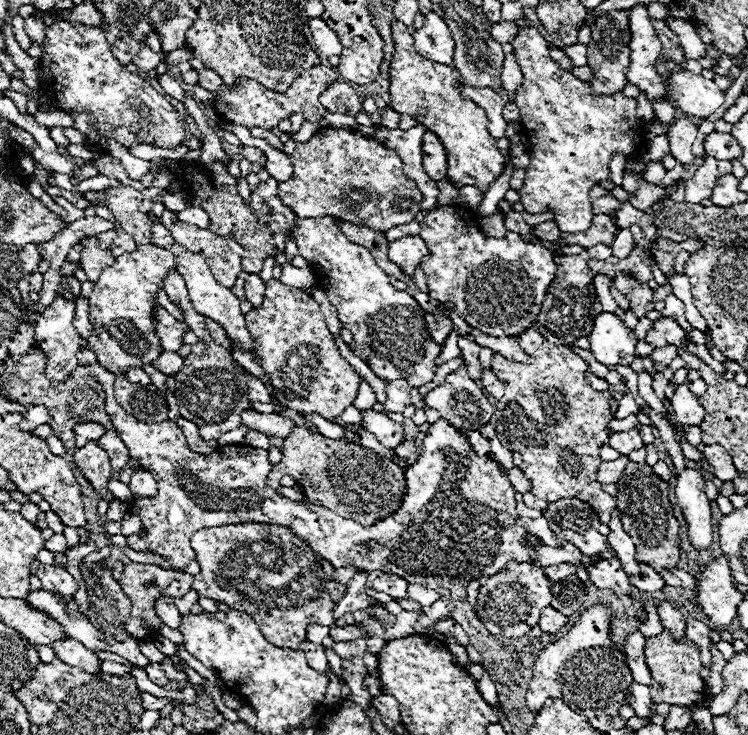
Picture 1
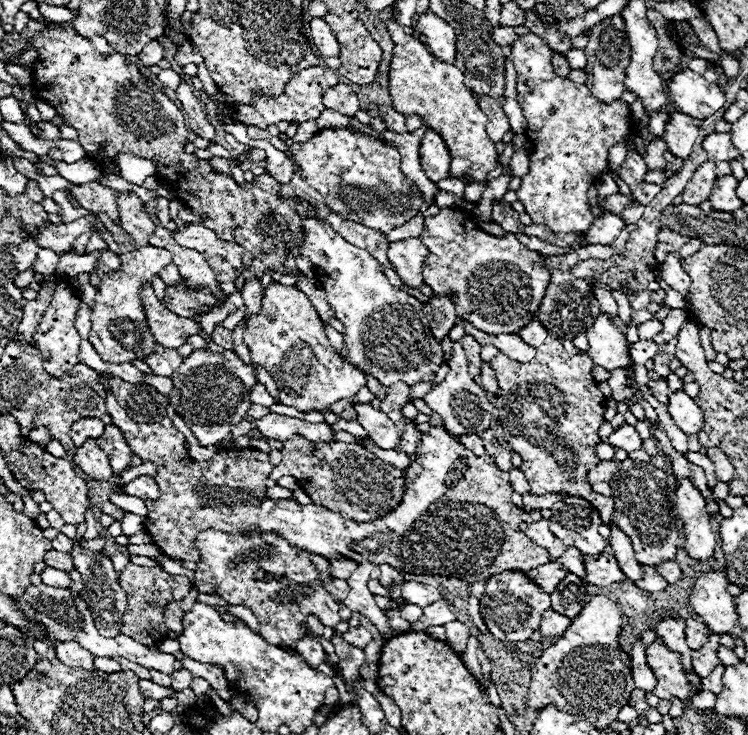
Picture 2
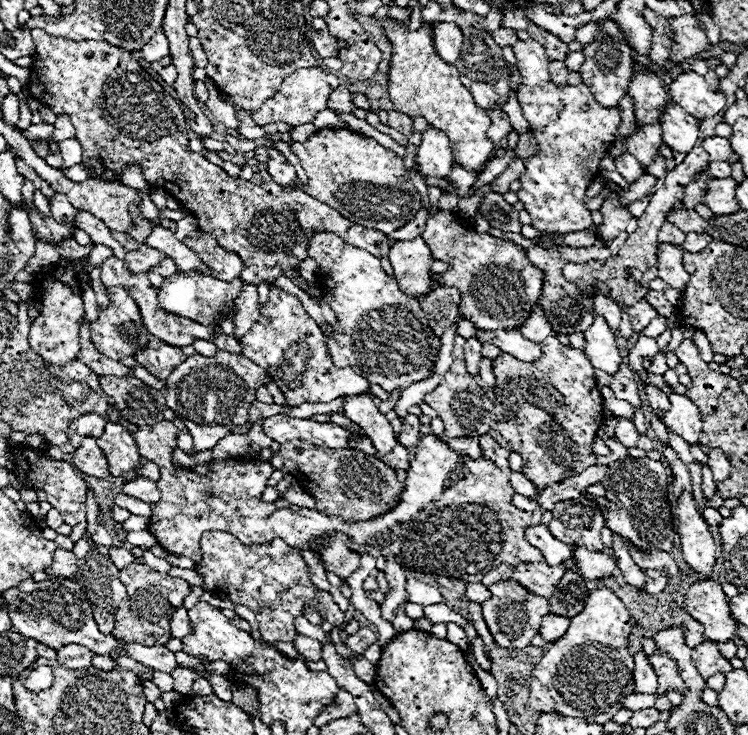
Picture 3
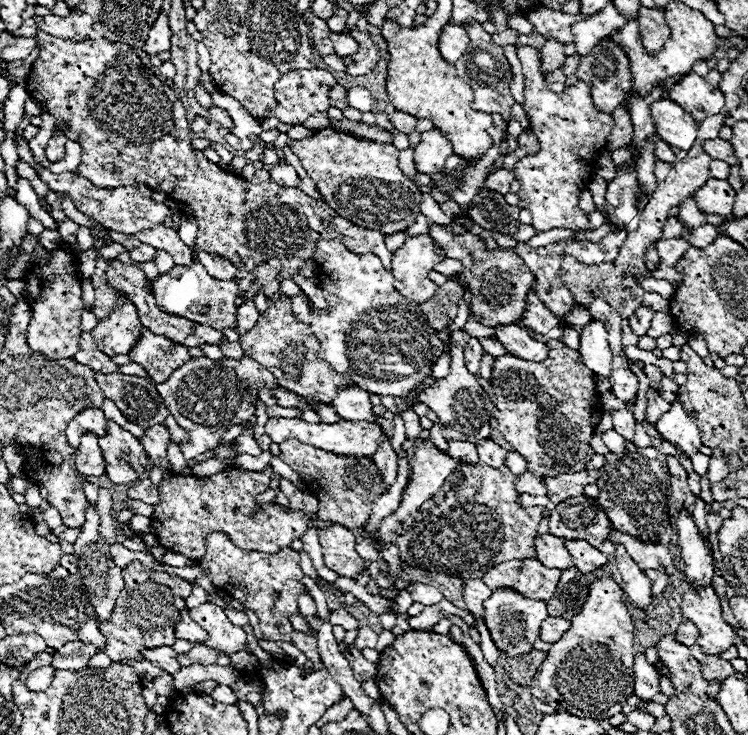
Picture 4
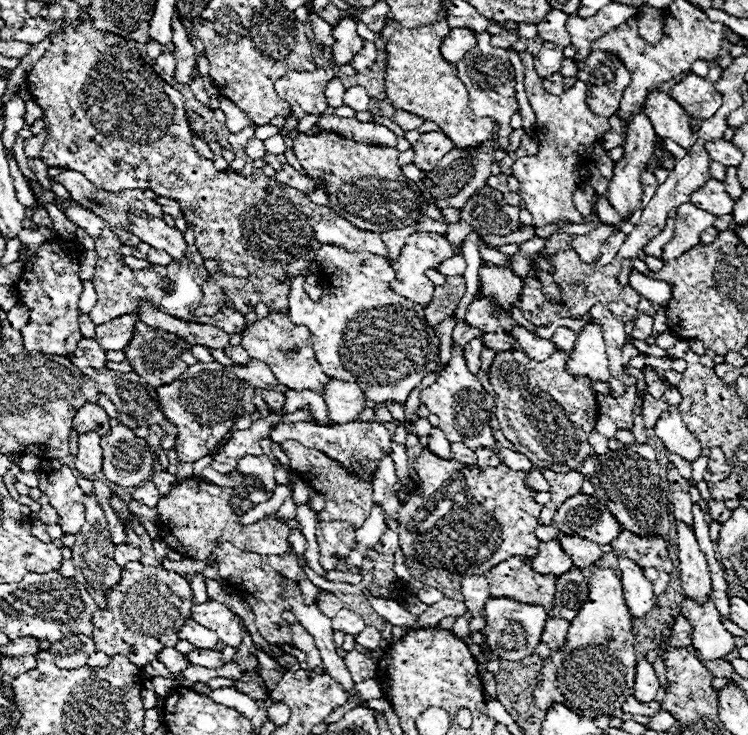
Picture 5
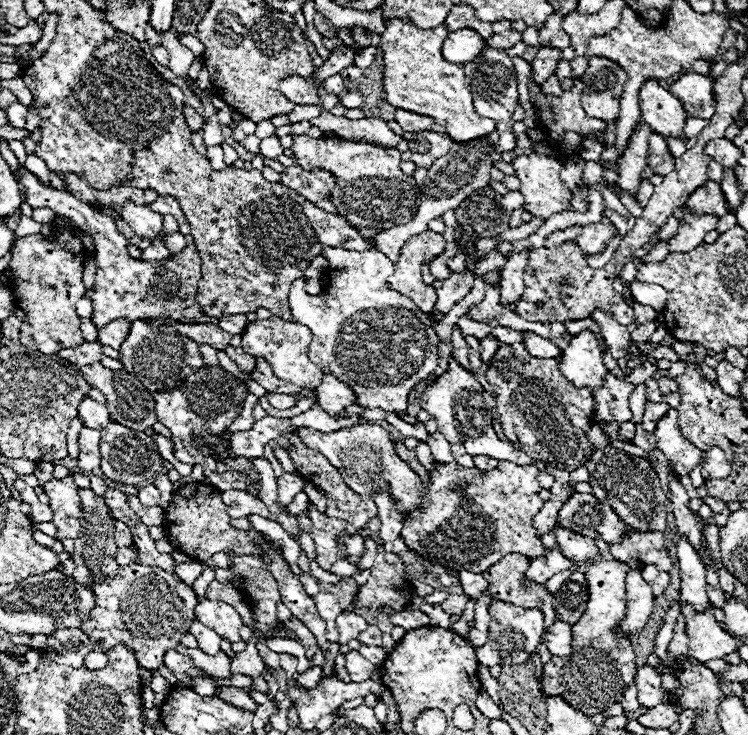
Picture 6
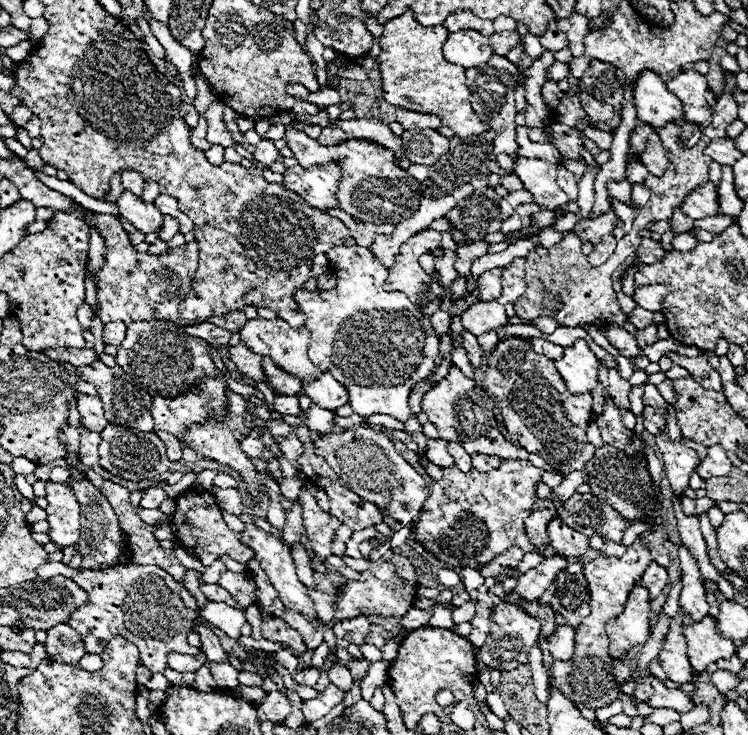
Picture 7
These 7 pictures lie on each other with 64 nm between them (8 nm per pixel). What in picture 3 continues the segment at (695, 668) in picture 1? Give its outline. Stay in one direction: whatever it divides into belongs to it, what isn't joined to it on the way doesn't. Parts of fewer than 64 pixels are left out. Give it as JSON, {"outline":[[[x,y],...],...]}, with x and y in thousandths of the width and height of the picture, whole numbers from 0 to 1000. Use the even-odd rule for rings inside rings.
{"outline":[[[880,884],[872,893],[866,893],[866,898],[869,898],[874,914],[880,914],[880,944],[890,944],[893,936],[906,939],[909,944],[914,941],[914,928],[904,912],[901,898],[882,893]]]}

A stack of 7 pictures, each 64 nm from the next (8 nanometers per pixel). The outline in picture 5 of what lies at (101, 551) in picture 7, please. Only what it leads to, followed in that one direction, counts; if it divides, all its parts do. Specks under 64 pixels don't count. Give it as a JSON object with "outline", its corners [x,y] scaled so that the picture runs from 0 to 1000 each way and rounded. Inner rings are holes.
{"outline":[[[115,672],[112,675],[112,694],[115,694],[115,713],[102,727],[102,740],[96,746],[96,762],[99,762],[99,770],[102,770],[99,786],[104,792],[115,795],[115,803],[120,805],[120,811],[126,814],[126,819],[134,827],[142,827],[139,805],[144,800],[152,800],[152,795],[158,795],[163,773],[152,765],[152,737],[147,735],[147,724],[144,724],[144,710],[142,710],[139,694],[136,694],[136,688],[134,688],[134,683],[128,680],[126,672]]]}

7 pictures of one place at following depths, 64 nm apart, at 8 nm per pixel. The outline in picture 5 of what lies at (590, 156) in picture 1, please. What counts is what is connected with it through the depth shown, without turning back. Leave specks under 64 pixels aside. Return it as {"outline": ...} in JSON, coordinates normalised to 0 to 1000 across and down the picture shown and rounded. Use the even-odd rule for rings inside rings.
{"outline":[[[695,71],[703,95],[703,131],[717,155],[714,180],[722,190],[719,210],[695,214],[687,220],[687,242],[695,248],[693,264],[701,272],[701,283],[714,294],[714,307],[730,307],[741,299],[762,299],[778,305],[778,291],[765,278],[765,264],[775,253],[781,226],[786,220],[786,201],[805,190],[816,177],[813,161],[802,161],[783,147],[783,114],[775,112],[759,120],[751,131],[733,128],[714,95],[714,79]]]}

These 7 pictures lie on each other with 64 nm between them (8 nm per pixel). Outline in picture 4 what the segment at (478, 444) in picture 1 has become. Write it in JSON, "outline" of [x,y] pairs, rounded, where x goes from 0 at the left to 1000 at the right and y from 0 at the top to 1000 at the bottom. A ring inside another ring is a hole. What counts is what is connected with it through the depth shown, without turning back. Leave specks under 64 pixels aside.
{"outline":[[[599,601],[599,604],[602,604],[602,620],[626,629],[639,629],[639,615],[634,604],[628,601]]]}

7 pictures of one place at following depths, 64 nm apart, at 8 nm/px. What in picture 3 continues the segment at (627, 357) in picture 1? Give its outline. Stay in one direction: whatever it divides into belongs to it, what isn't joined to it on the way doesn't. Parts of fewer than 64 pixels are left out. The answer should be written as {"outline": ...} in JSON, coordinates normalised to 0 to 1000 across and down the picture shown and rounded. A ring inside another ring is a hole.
{"outline":[[[797,430],[794,441],[781,452],[781,463],[781,482],[789,495],[799,503],[807,503],[810,509],[821,509],[832,493],[832,484],[824,460],[805,430]]]}

